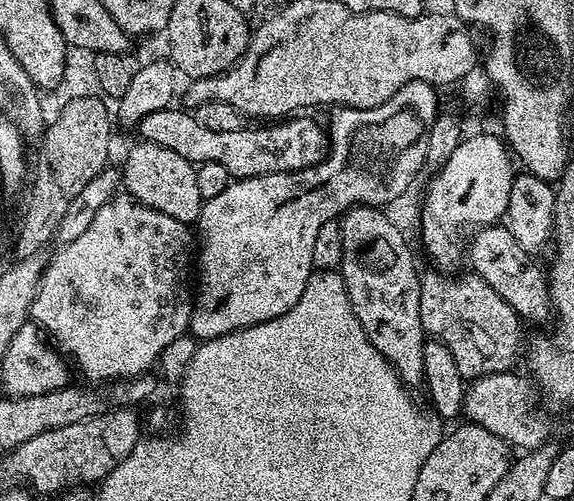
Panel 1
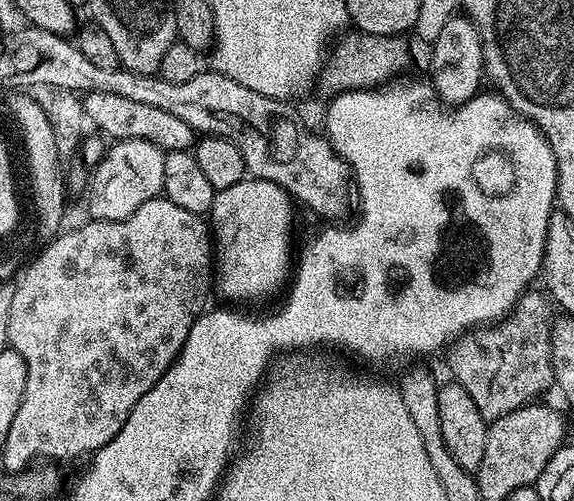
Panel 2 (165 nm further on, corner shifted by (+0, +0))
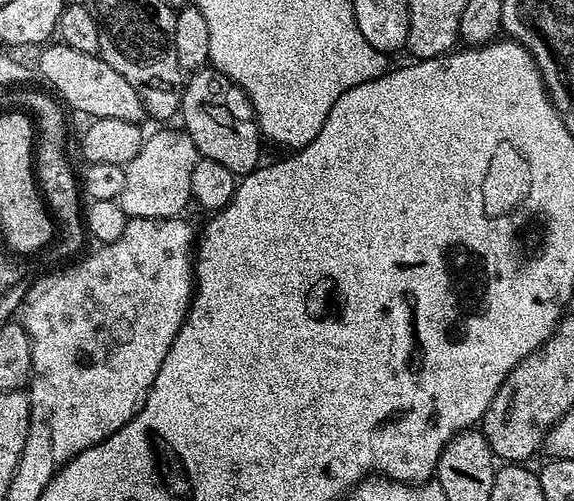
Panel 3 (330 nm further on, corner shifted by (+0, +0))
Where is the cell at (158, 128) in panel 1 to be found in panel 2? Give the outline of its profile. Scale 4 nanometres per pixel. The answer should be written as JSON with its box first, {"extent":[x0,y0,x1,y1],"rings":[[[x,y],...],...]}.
{"extent":[83,92,198,153],"rings":[[[89,92],[83,97],[87,123],[100,132],[112,136],[113,141],[142,138],[154,142],[165,153],[187,152],[195,145],[198,136],[182,118],[174,118],[174,114],[166,110],[158,110],[155,106],[145,106],[143,102],[133,102],[131,98],[118,98],[118,94],[106,92]]]}

